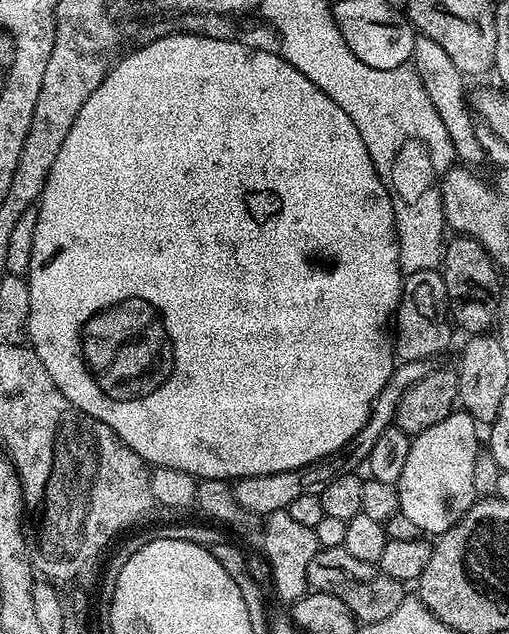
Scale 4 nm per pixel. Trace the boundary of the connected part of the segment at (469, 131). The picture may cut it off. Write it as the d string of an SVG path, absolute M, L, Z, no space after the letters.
M422 34L414 38L411 66L419 73L419 81L423 81L423 89L427 89L431 97L431 105L435 105L435 113L439 113L439 121L447 125L454 156L465 165L485 163L487 158L483 146L479 145L478 138L475 137L475 115L467 98L467 91L465 95L466 75L455 67L454 62L447 57L446 50L438 42Z

